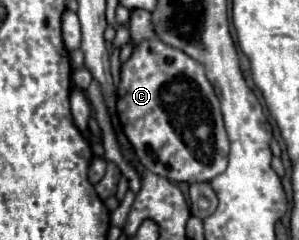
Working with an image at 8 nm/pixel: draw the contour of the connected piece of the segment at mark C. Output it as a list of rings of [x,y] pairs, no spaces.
[[[159,38],[143,40],[133,50],[131,58],[121,66],[119,80],[119,122],[133,144],[139,162],[153,174],[159,174],[171,182],[211,182],[227,168],[229,138],[223,128],[223,116],[219,110],[219,100],[213,92],[211,82],[205,76],[203,64],[195,62],[183,50],[175,50]]]

